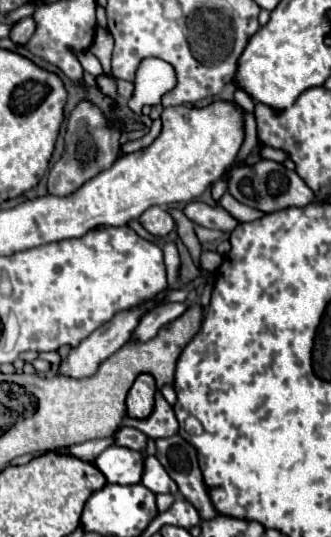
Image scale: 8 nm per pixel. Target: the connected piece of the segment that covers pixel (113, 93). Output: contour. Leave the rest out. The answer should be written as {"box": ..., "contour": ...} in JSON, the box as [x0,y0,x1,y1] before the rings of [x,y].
{"box":[97,76,119,98],"contour":[[[99,76],[97,78],[97,84],[99,84],[99,88],[101,88],[101,92],[105,94],[105,96],[111,96],[111,98],[117,98],[119,94],[117,94],[117,90],[115,90],[115,80],[113,78],[109,78],[109,76]]]}

